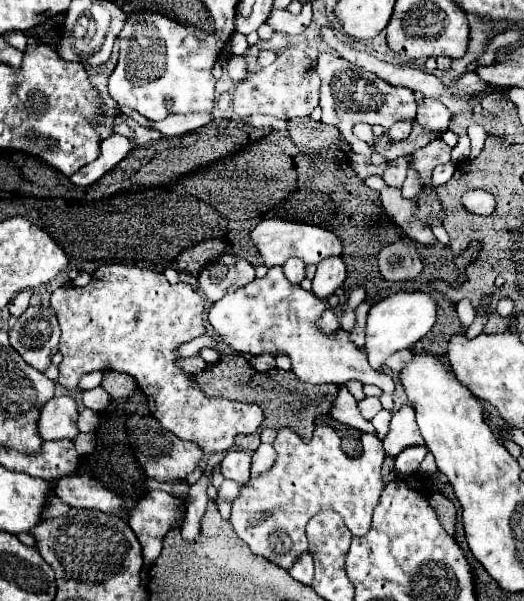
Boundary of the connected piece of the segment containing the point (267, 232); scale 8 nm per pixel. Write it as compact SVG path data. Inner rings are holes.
M273 215L263 219L253 231L251 231L251 239L255 243L255 247L259 249L259 255L263 257L267 267L275 267L275 265L283 265L287 259L291 257L301 257L307 265L309 263L321 263L327 257L335 257L341 255L341 241L337 239L335 233L315 227L315 225L307 225L307 223L299 223L299 221L289 221L283 219L281 215Z

